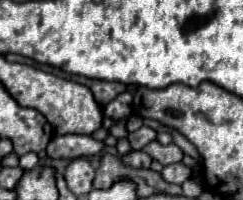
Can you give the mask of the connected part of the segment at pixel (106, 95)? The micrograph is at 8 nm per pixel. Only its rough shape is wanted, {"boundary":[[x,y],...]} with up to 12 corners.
{"boundary":[[79,76],[95,100],[107,106],[125,92],[119,82]]}

